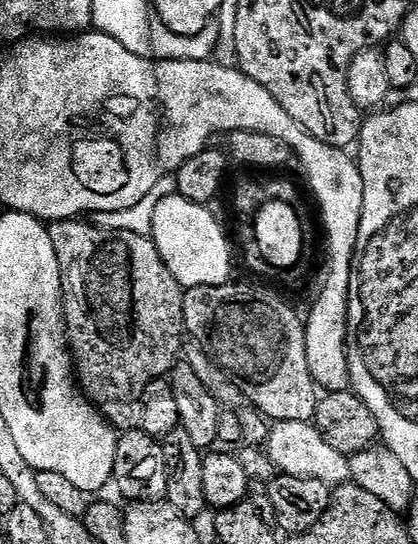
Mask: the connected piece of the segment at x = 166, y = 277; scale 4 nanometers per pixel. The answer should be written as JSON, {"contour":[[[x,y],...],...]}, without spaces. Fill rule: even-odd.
{"contour":[[[86,220],[51,222],[48,226],[52,248],[56,248],[56,256],[58,257],[60,272],[62,273],[62,313],[66,319],[66,336],[76,377],[79,386],[82,387],[83,394],[86,395],[86,399],[99,410],[102,417],[115,430],[119,432],[137,430],[142,425],[144,392],[148,389],[148,384],[152,384],[152,380],[166,378],[173,371],[174,367],[178,365],[184,354],[184,346],[182,350],[182,337],[188,334],[188,323],[184,316],[184,288],[176,280],[176,276],[172,276],[172,272],[168,272],[168,268],[156,248],[153,237],[145,238],[139,234],[124,232],[123,230],[100,230],[91,225],[89,221],[86,221],[87,223],[82,221]]]}

